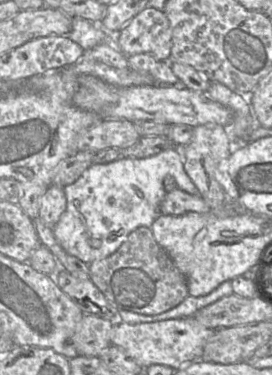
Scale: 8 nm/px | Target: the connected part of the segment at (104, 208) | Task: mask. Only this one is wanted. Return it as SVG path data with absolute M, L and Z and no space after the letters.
M175 145L147 158L121 156L112 162L92 164L74 183L64 187L67 204L53 227L56 240L67 253L87 264L110 256L133 230L141 226L151 228L155 219L161 215L160 205L167 193L163 181L167 175L175 178L178 189L190 195L199 195L197 187L185 172L181 150Z

